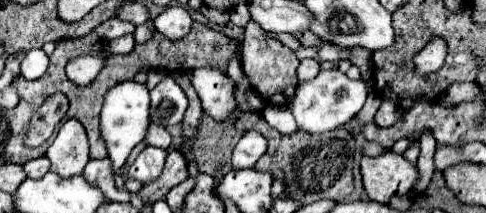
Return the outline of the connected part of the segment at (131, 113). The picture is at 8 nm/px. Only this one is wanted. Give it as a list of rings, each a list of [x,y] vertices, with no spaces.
[[[131,80],[131,82],[117,84],[115,88],[111,88],[111,92],[107,92],[105,104],[101,110],[101,134],[103,134],[103,140],[107,142],[109,158],[113,162],[113,170],[115,170],[115,186],[119,190],[125,190],[125,186],[123,186],[125,182],[117,170],[125,164],[131,150],[143,140],[147,126],[149,126],[149,90],[145,84]]]

